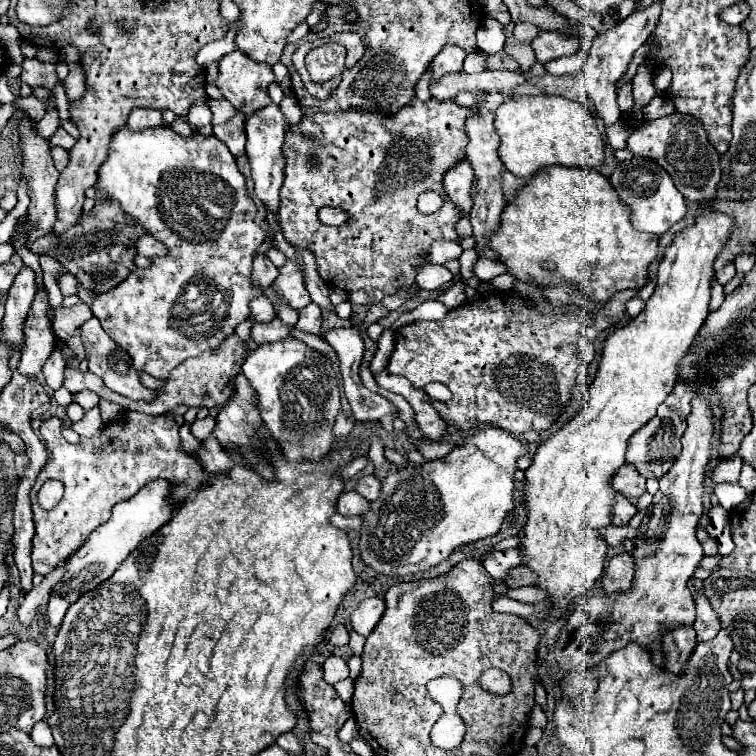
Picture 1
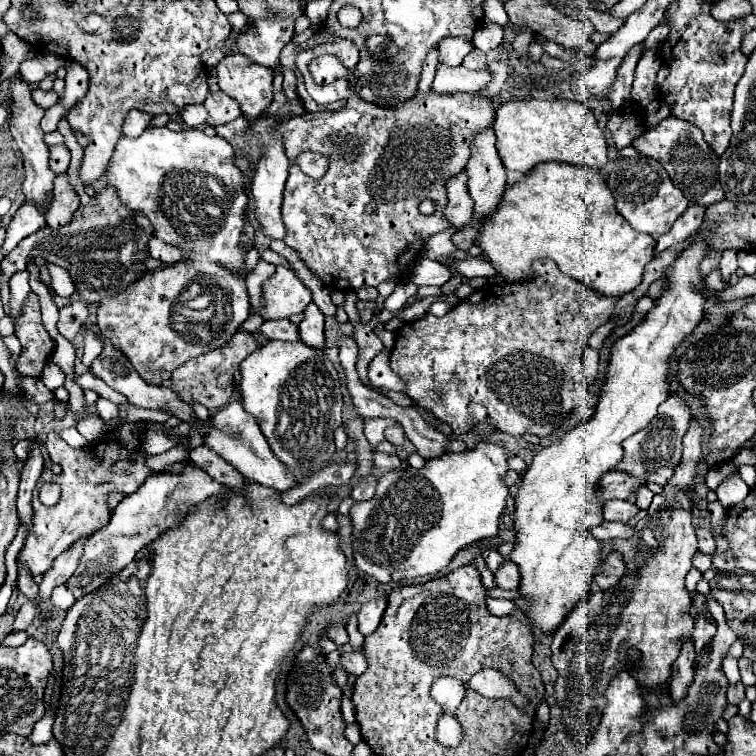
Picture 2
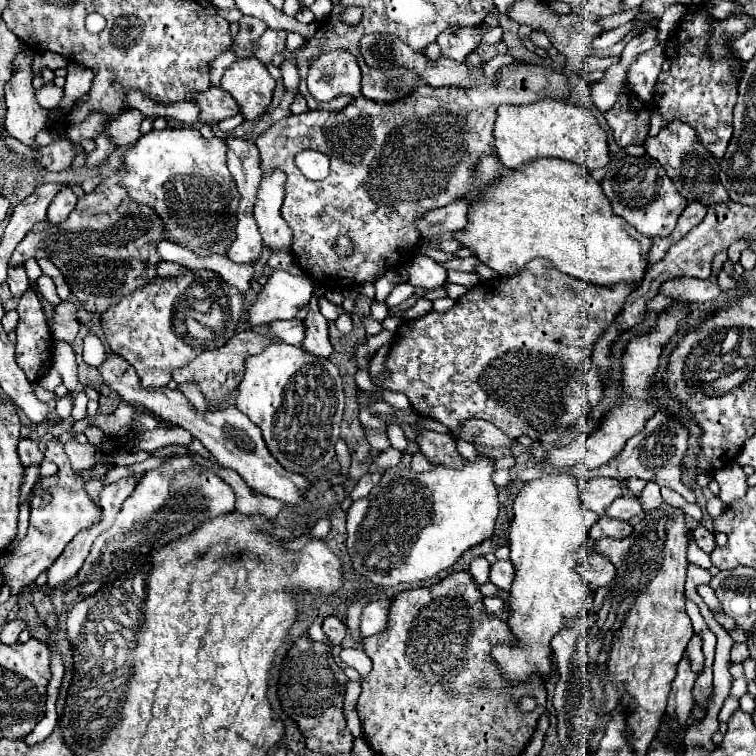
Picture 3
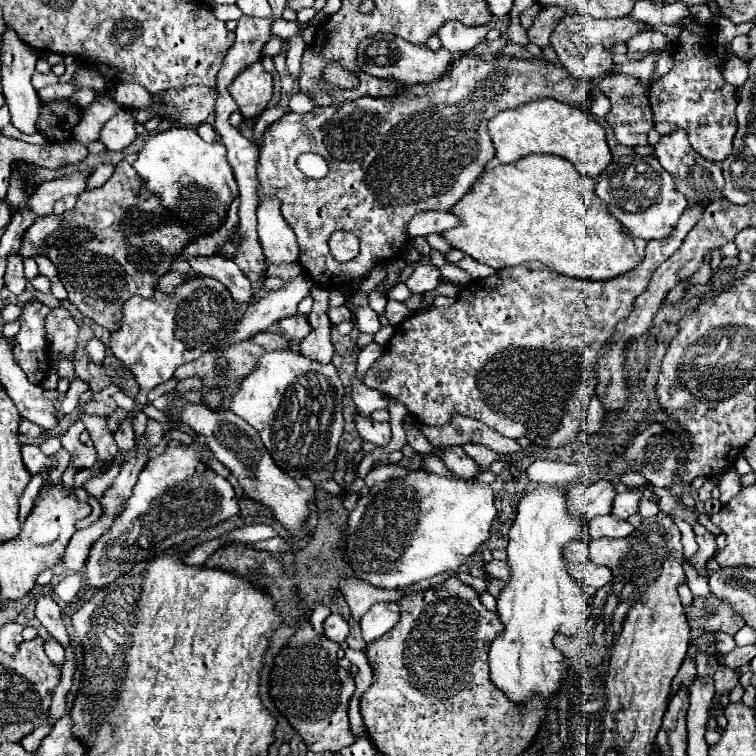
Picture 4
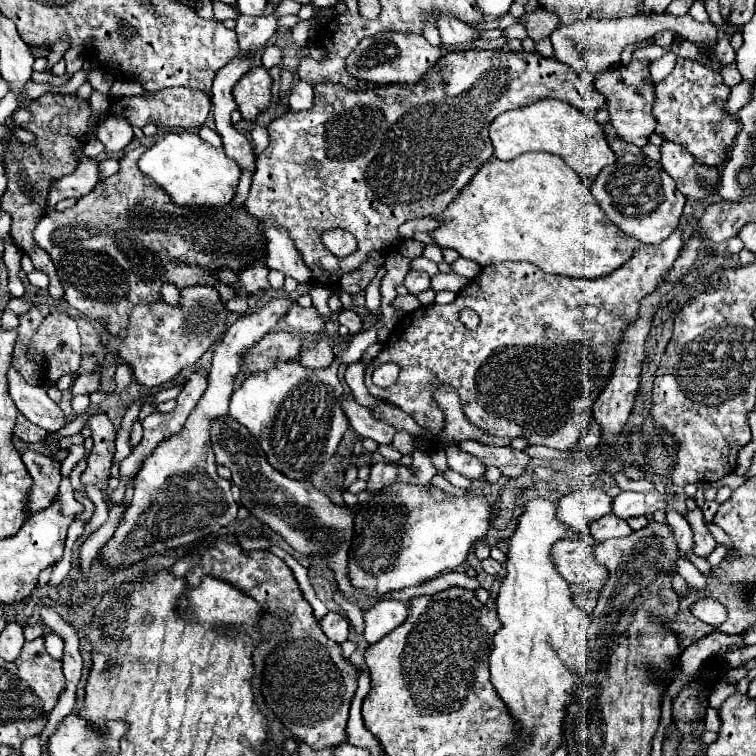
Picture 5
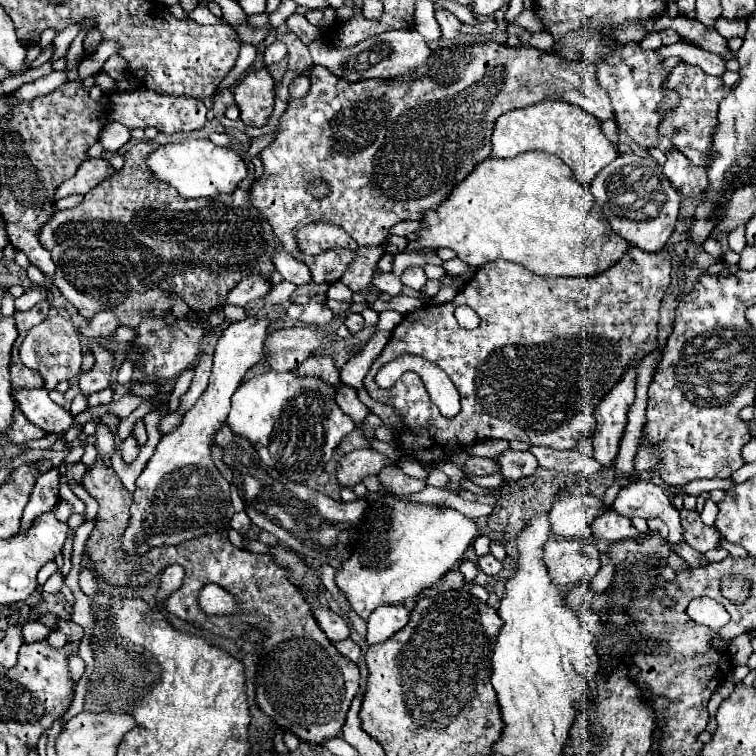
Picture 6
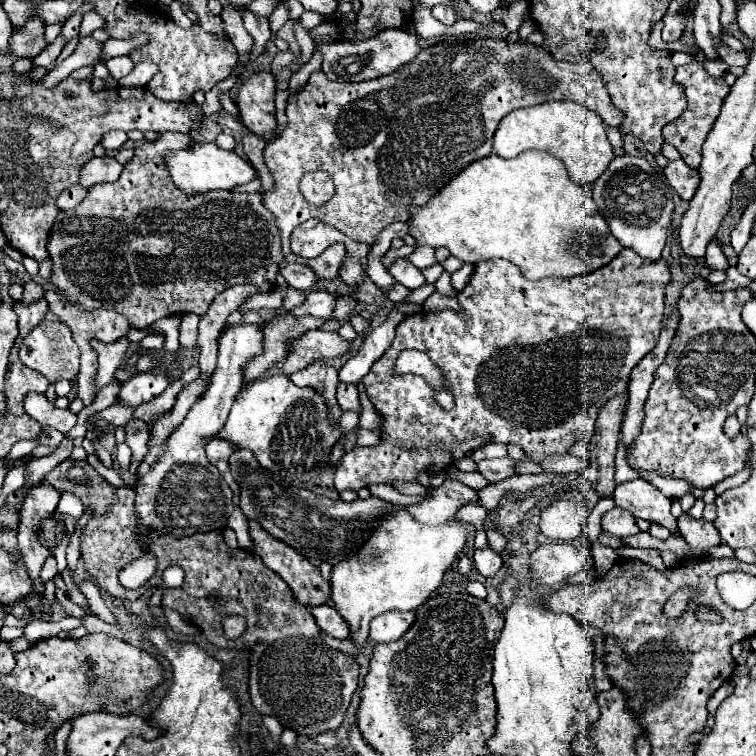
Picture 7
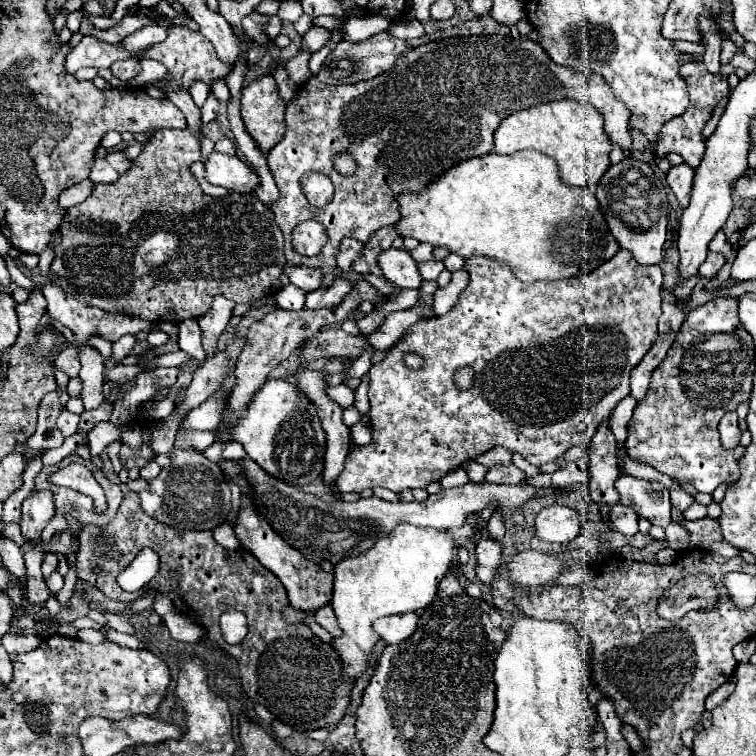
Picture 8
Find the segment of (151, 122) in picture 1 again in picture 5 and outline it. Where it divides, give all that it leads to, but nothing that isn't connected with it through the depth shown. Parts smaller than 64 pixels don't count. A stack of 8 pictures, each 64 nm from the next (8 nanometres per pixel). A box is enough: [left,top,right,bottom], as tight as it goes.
[96,116,134,152]

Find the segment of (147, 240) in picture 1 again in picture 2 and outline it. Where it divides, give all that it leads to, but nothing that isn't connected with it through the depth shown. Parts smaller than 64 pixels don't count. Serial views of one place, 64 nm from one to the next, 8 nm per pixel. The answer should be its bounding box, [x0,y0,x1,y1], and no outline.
[148,238,186,264]

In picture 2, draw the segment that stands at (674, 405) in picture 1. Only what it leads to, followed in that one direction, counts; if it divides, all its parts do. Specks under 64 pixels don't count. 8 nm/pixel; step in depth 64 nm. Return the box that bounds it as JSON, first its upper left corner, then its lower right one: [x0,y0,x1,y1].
[614,396,690,486]

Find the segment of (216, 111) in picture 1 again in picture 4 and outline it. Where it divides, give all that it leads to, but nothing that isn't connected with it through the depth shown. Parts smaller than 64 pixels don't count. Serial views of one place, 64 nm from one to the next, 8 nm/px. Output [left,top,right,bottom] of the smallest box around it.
[152,86,216,126]

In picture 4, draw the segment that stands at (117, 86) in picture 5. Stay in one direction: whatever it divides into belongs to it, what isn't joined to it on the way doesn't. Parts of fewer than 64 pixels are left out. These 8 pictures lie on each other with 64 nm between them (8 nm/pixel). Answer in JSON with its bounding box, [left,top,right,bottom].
[110,82,150,108]

